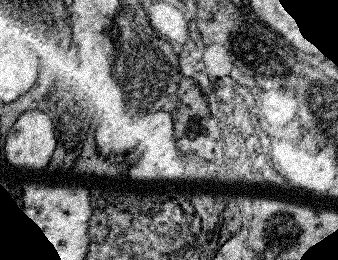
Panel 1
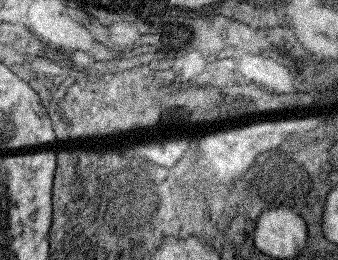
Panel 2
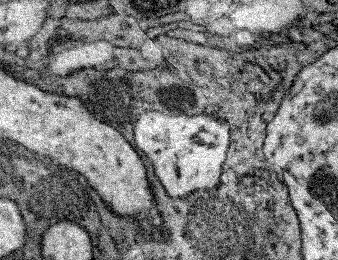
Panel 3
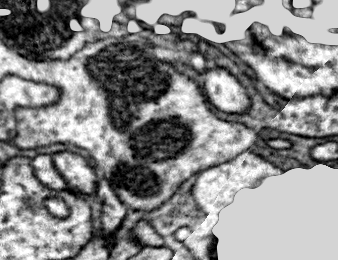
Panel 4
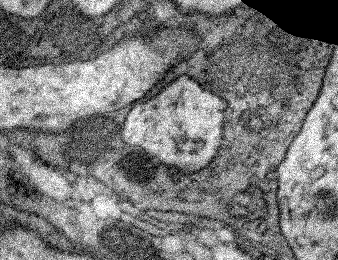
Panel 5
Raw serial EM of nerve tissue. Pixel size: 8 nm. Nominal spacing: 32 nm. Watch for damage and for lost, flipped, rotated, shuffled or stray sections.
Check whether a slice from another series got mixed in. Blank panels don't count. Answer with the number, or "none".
4

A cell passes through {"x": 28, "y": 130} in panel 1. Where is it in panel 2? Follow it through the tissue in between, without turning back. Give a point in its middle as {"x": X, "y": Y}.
{"x": 281, "y": 233}

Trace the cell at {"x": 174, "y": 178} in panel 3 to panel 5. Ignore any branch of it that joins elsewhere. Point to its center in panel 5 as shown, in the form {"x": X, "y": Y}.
{"x": 181, "y": 127}

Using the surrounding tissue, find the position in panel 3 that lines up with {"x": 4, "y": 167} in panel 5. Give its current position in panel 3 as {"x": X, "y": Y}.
{"x": 42, "y": 52}

